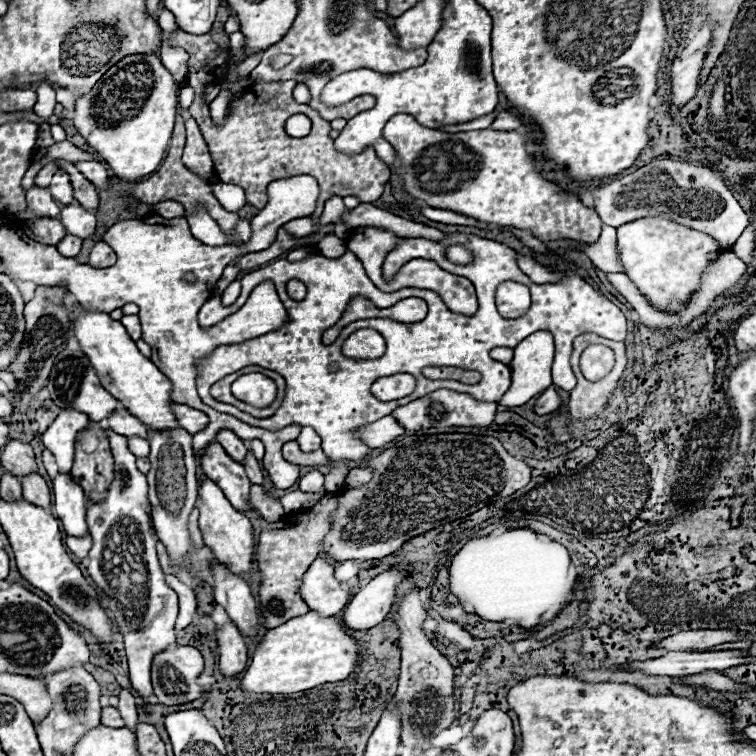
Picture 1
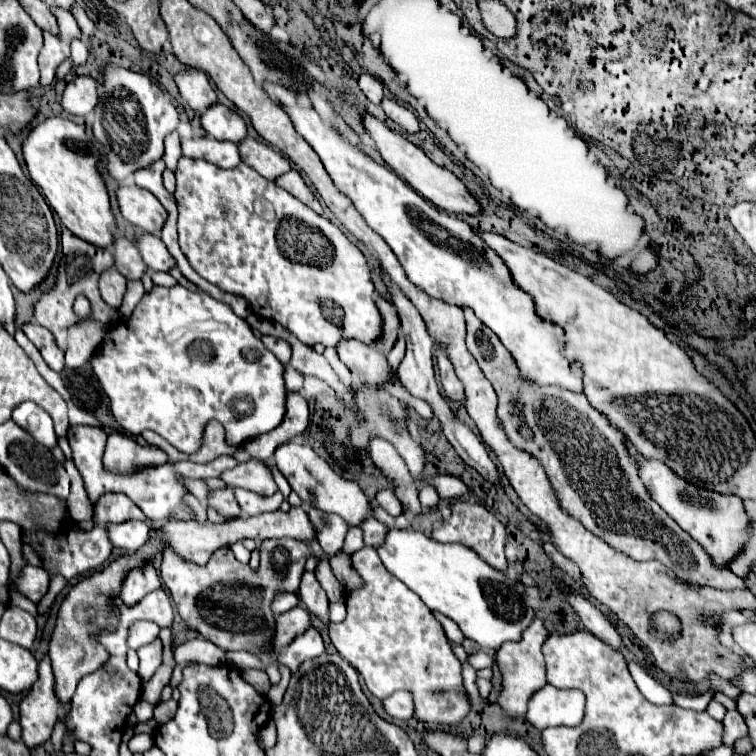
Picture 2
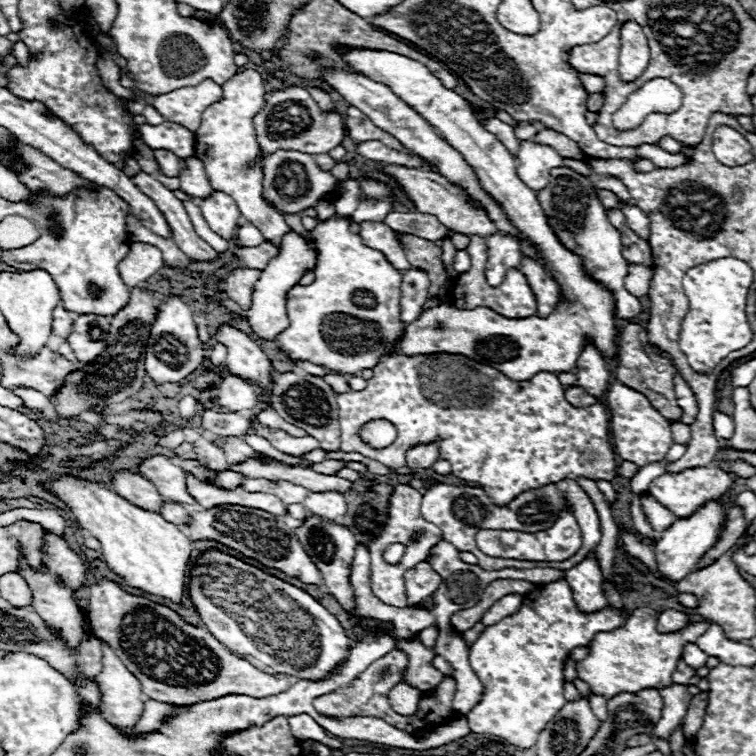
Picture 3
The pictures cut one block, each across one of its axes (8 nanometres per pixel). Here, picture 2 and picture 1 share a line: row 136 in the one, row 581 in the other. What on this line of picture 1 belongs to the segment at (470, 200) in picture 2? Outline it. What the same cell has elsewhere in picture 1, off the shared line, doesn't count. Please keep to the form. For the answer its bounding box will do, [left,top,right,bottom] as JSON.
[344,570,406,630]

